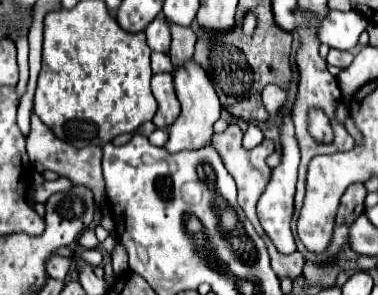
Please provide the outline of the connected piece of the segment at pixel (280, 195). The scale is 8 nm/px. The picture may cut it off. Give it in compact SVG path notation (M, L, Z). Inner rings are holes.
M284 115L280 121L280 147L282 147L282 161L278 167L272 169L272 177L266 185L266 191L258 199L256 213L258 213L262 229L272 239L276 249L280 253L292 253L292 251L296 251L296 245L294 245L294 235L290 231L290 221L292 221L292 213L294 213L294 191L296 191L296 173L298 173L298 163L300 163L300 151L298 151L294 123L288 115Z

